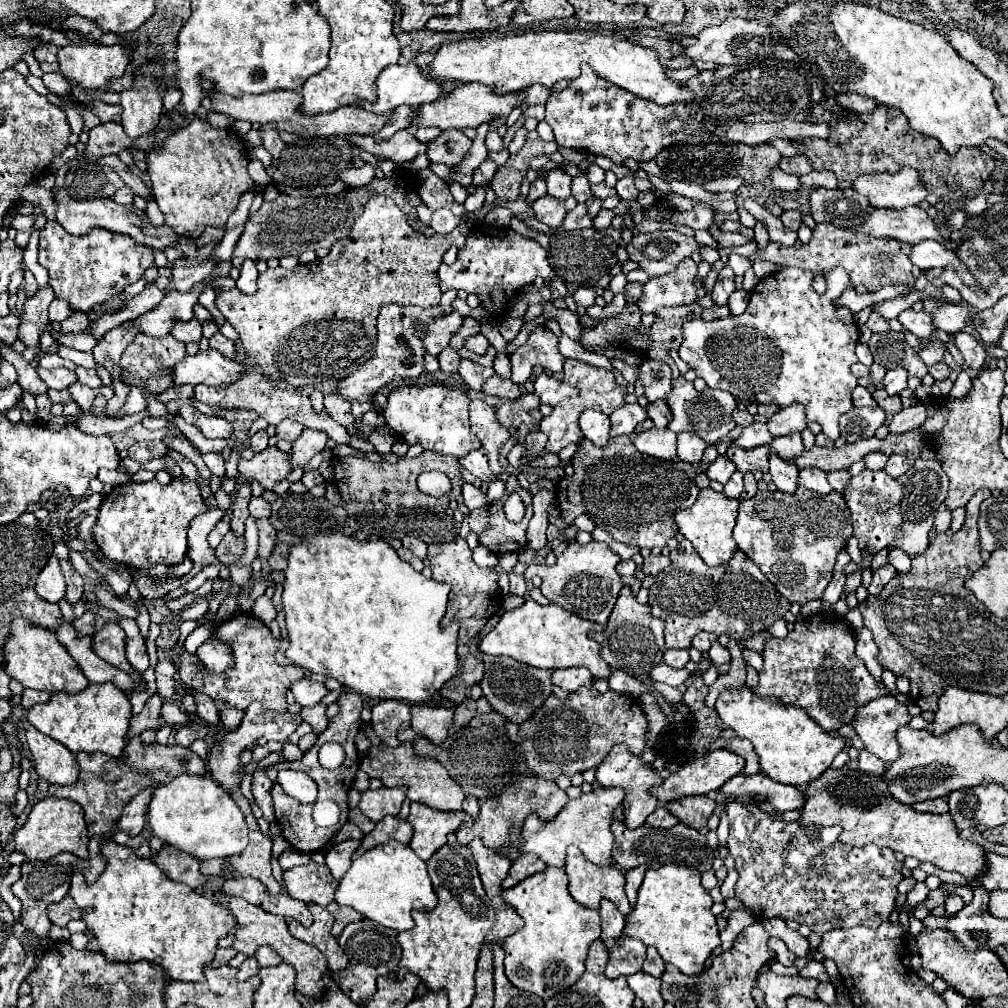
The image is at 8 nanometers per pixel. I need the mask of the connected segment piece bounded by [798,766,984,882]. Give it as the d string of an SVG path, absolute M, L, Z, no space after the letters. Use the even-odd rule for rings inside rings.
M848 766L828 768L828 772L824 772L824 776L820 776L818 780L812 780L812 784L800 786L800 790L804 792L804 806L800 808L802 814L798 818L798 824L800 824L800 828L804 828L804 832L808 832L808 836L818 836L820 828L838 824L842 828L838 840L848 846L876 844L880 848L892 848L894 852L902 852L904 856L914 856L922 862L930 862L942 870L960 872L962 876L968 878L968 882L972 882L974 878L978 878L984 872L984 848L974 842L962 840L956 832L954 820L950 814L922 814L922 812L916 812L908 804L900 804L898 800L894 800L890 796L890 792L886 790L886 782L880 776L866 774L862 770L852 770Z

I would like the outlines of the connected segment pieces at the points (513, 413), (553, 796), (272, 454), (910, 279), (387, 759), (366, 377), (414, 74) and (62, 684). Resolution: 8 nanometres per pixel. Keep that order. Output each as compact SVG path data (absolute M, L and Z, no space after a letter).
M522 394L516 400L504 402L498 410L498 422L518 440L524 440L530 432L538 430L542 414L538 410L540 400L534 394Z
M526 776L526 778L518 780L518 784L510 784L508 788L504 788L504 792L500 796L482 800L478 820L472 826L460 826L456 832L456 838L460 842L468 844L472 838L480 836L486 846L498 848L498 850L502 848L508 854L508 858L514 860L520 854L518 844L520 844L520 826L522 826L524 818L528 814L536 812L542 820L552 820L566 802L568 802L566 792L562 788L558 788L558 784L554 780L548 780L542 776Z
M268 446L266 450L254 454L252 460L240 460L238 472L242 478L258 480L264 488L272 490L280 480L284 480L292 470L290 454Z
M816 224L812 240L808 244L804 244L800 250L796 248L784 248L780 244L770 242L766 246L764 252L756 252L756 258L764 258L770 260L774 264L780 266L796 266L796 268L804 268L804 270L812 270L814 272L814 288L816 292L824 292L826 290L826 278L824 272L832 270L832 268L844 268L850 274L850 280L854 286L862 284L866 286L868 292L876 292L882 286L896 286L896 284L904 284L906 292L904 296L908 296L914 290L914 276L912 276L912 262L908 252L912 252L910 244L904 244L902 240L888 240L888 238L872 238L868 236L868 232L856 232L856 230L844 230L832 224Z
M410 742L398 744L396 748L380 744L372 746L366 754L366 758L360 762L360 770L364 770L372 778L380 778L384 786L396 786L396 784L406 784L410 786L410 800L412 802L422 802L438 810L462 810L462 800L464 792L460 784L456 784L448 770L440 766L438 760L428 760L424 756L416 756L412 750Z
M386 304L380 308L378 316L378 340L372 360L368 360L360 370L350 374L348 378L340 380L338 394L346 400L360 400L364 402L368 394L376 394L382 386L386 386L390 380L398 378L418 378L424 372L424 344L420 336L416 334L416 324L426 324L432 318L444 316L444 308L440 304L432 308L416 308L416 306L398 306L398 304Z
M414 62L392 64L384 68L378 76L378 82L382 84L378 84L376 102L356 100L352 106L374 114L386 114L402 104L418 108L420 104L434 102L442 94L442 88L436 84L436 80L424 76Z
M22 616L14 618L10 624L10 636L4 644L4 670L10 678L18 680L24 688L46 690L46 692L80 692L88 686L88 678L82 674L80 666L68 654L68 650L56 640L56 634L48 628L40 628Z

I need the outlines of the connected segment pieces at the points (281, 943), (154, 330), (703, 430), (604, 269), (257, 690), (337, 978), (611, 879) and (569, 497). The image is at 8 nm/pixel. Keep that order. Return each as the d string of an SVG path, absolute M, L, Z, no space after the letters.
M230 898L229 909L233 915L238 915L238 928L234 932L234 942L232 942L232 948L236 952L244 952L248 956L252 956L260 946L270 946L274 948L282 960L286 964L290 964L294 970L296 970L296 990L304 996L320 996L324 992L324 984L322 984L322 972L328 970L326 966L326 958L310 944L302 942L302 940L296 940L288 926L286 926L286 920L282 916L274 916L274 914L268 914L264 912L262 908L254 906L254 904L248 904L244 902L242 898Z
M204 282L196 284L188 292L170 290L154 310L138 316L132 324L136 324L144 334L164 336L170 332L176 320L190 320L194 316L192 308L198 302L198 296L202 290L204 290Z
M682 376L672 380L672 392L666 396L666 402L672 410L672 422L668 424L668 428L672 432L696 432L706 444L716 444L720 438L728 436L728 432L736 426L732 412L736 410L736 400L732 398L732 394L724 392L724 390L702 390L698 392L692 382L684 380Z
M512 218L510 222L510 228L522 236L528 236L528 238L536 238L548 252L548 260L550 260L550 266L554 268L554 272L558 274L558 278L568 286L570 292L576 292L580 286L594 286L598 284L598 280L606 274L610 274L612 266L618 262L616 258L616 250L618 250L618 244L610 238L610 236L604 236L600 230L596 228L586 228L586 230L572 230L572 232L554 232L552 236L546 236L546 234L540 234L536 230L530 230L522 220L518 218Z
M238 612L232 618L228 618L222 624L218 624L218 628L214 628L210 638L230 646L234 664L226 672L210 674L206 670L204 662L196 654L188 654L182 648L180 650L180 662L178 662L178 674L180 674L180 680L184 684L188 684L194 690L200 690L200 692L208 694L210 698L222 698L234 708L246 710L248 704L260 702L268 710L286 712L286 708L288 708L286 690L292 686L292 682L298 682L298 680L304 678L304 670L302 668L292 670L292 666L284 668L284 666L280 666L276 662L274 654L276 654L280 642L272 638L268 626L264 626L262 620L258 620L254 614Z
M364 918L360 922L352 922L344 928L342 936L338 938L338 944L340 944L342 952L350 958L350 964L344 970L334 972L332 978L352 1002L362 1006L376 992L376 978L378 976L396 978L398 960L400 960L400 944L396 940L396 934L398 934L396 930L384 928L382 924L376 924L368 918Z
M568 846L566 866L564 866L568 880L570 880L570 894L572 898L588 908L598 908L602 898L612 900L618 910L626 916L630 914L630 902L624 892L624 872L618 870L614 864L598 866L584 858L584 854L576 846Z
M616 436L606 448L594 446L590 440L580 440L578 452L572 458L572 476L564 476L556 484L556 502L560 516L572 524L576 516L586 514L596 526L604 526L614 540L636 544L640 548L664 548L666 540L678 530L674 514L690 508L700 488L694 478L706 472L708 464L718 458L716 446L708 446L700 464L684 464L682 460L656 460L640 454L630 436Z

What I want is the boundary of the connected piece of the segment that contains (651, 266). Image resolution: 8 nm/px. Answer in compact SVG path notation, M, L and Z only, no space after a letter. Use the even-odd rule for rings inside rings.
M676 230L636 234L626 246L630 260L638 262L650 276L674 272L682 260L692 258L694 252L700 254L700 248L702 246L694 240L694 236L686 236Z

